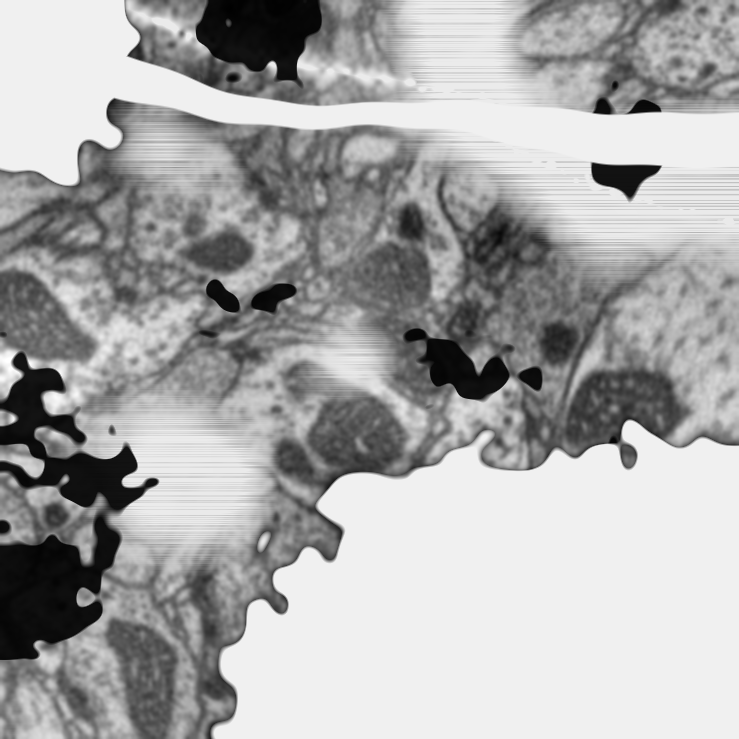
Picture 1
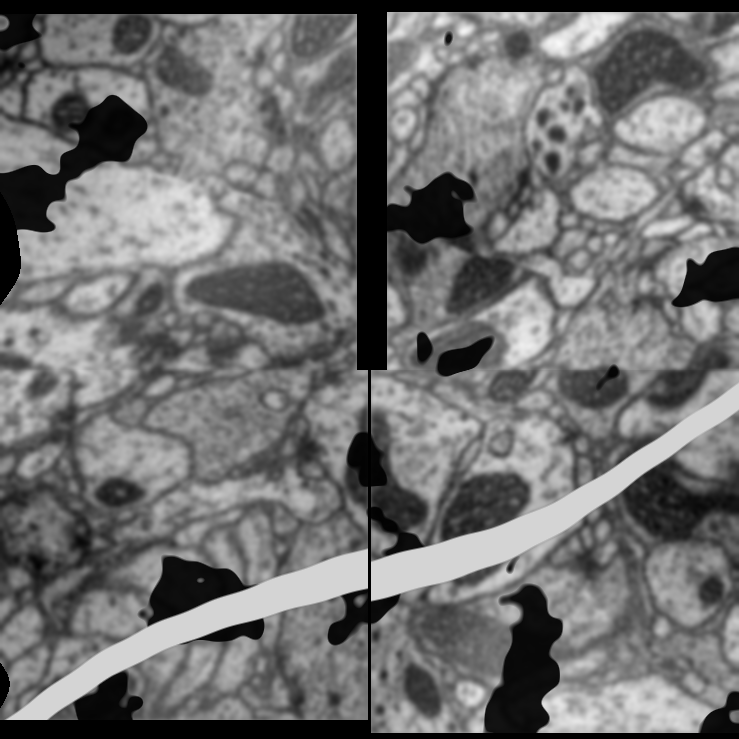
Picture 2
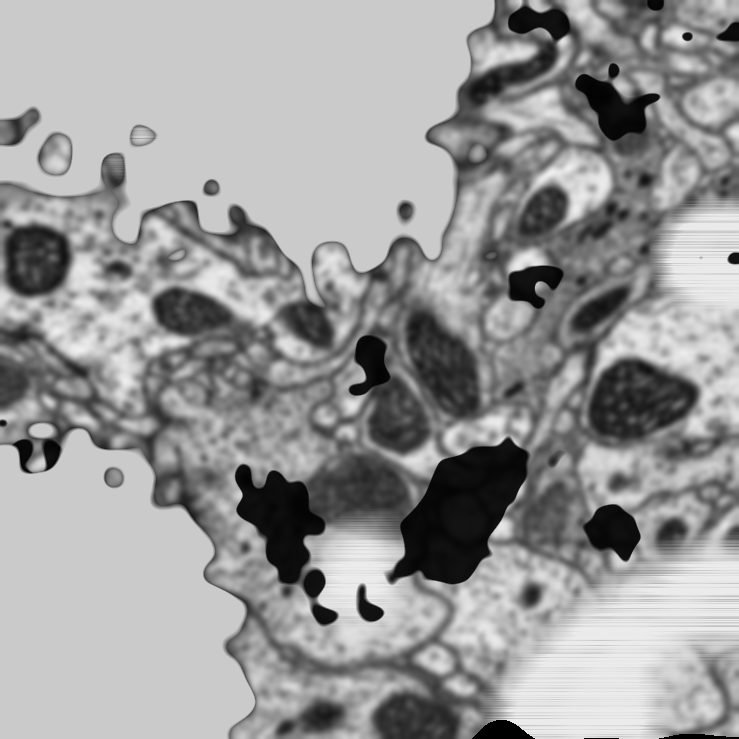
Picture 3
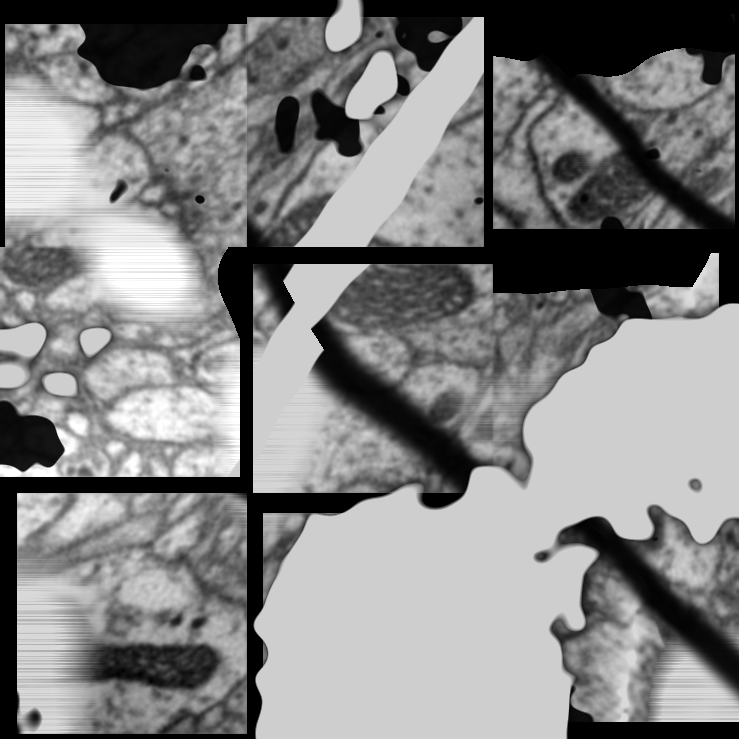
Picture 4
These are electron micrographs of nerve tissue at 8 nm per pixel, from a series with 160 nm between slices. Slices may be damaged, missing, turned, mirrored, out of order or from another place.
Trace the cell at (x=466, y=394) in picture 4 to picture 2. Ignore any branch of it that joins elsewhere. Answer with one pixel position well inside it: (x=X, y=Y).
(x=686, y=581)

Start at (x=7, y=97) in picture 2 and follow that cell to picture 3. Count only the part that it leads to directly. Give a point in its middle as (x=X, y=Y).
(x=64, y=261)

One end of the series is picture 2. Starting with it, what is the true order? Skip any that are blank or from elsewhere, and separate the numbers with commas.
2, 1, 4, 3

